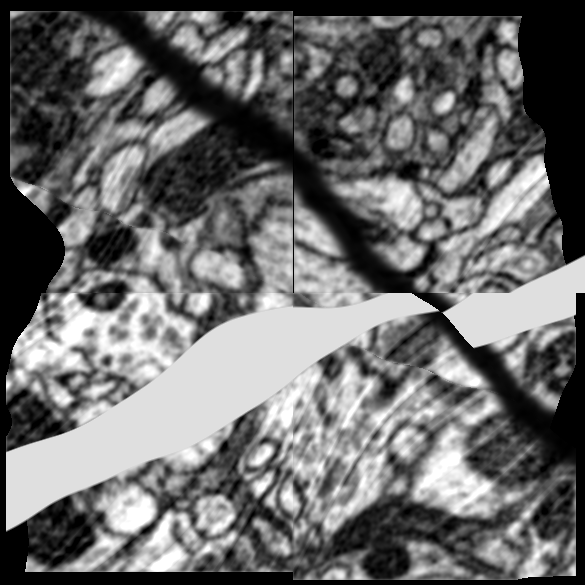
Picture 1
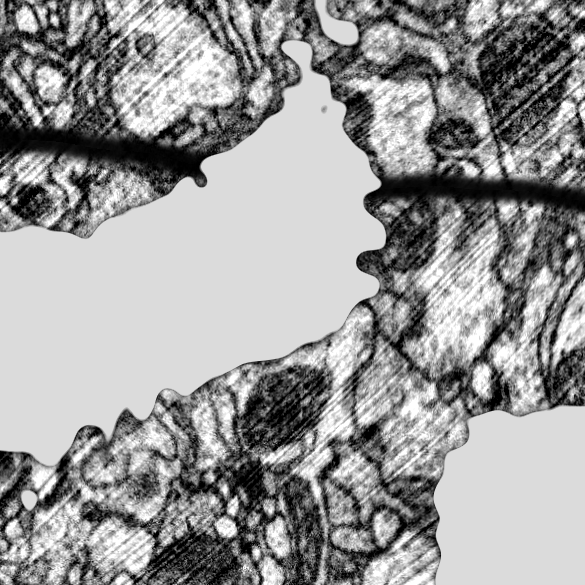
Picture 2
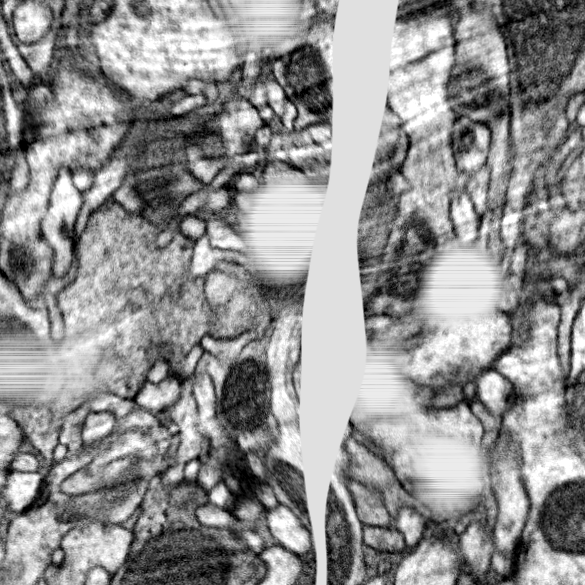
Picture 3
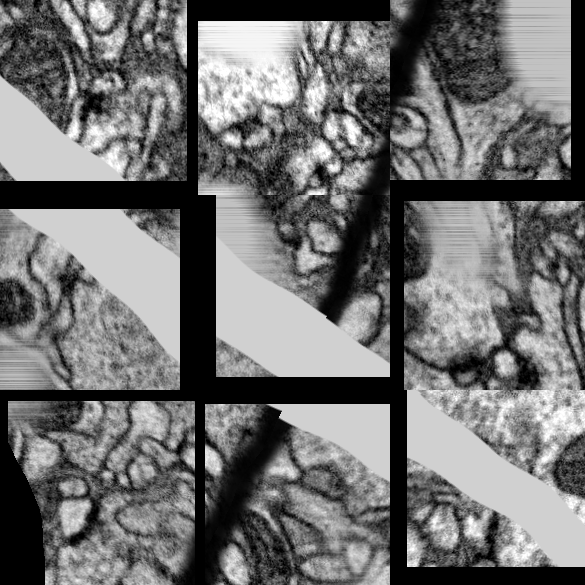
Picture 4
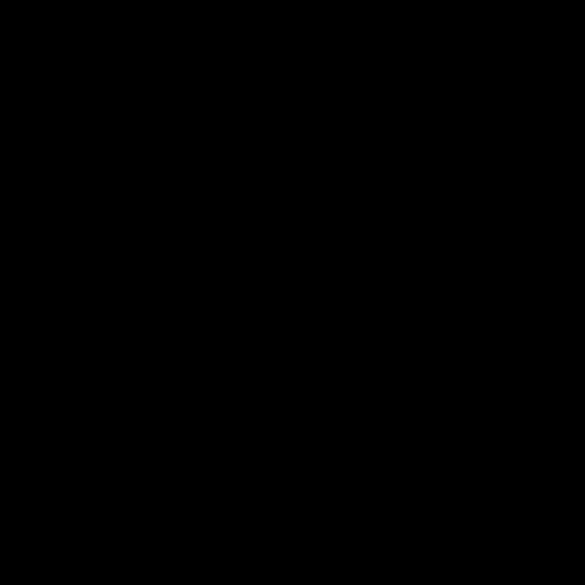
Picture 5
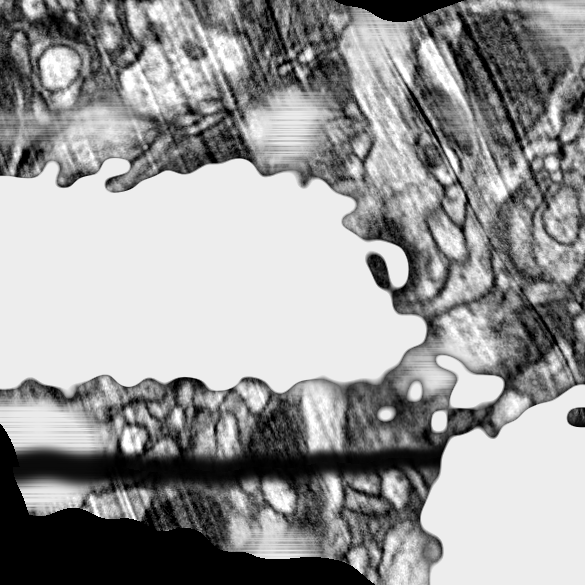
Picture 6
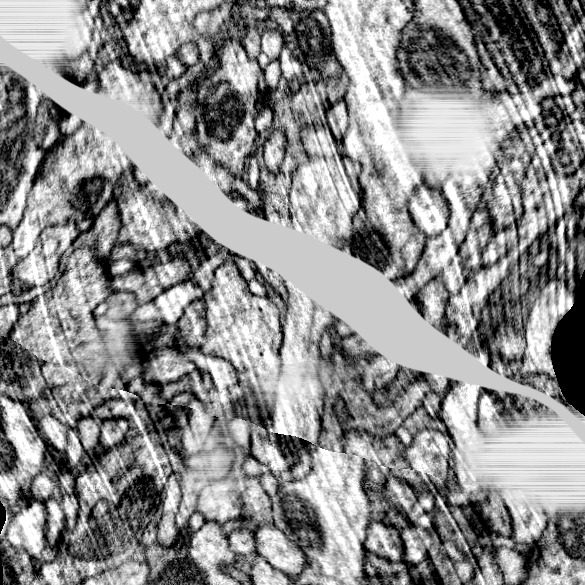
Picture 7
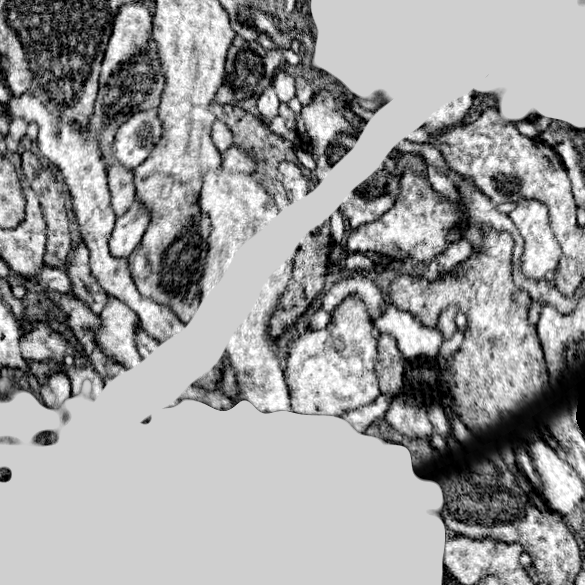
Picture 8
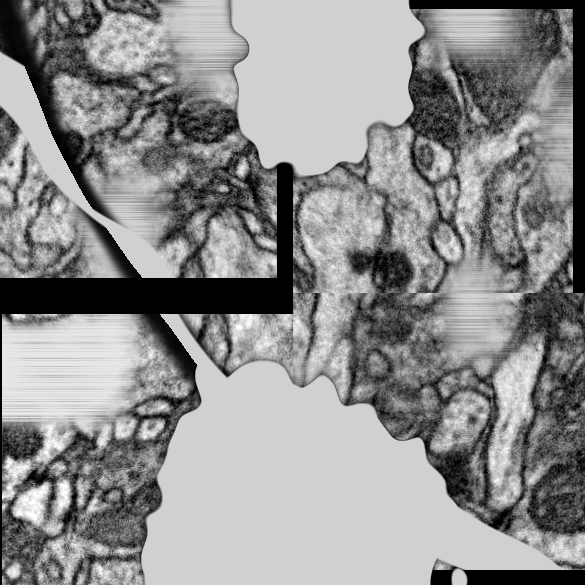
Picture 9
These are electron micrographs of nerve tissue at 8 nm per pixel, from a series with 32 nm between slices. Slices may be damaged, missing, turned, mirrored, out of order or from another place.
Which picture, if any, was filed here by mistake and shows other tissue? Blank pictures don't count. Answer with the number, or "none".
1

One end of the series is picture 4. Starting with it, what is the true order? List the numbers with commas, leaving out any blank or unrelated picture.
4, 2, 3, 6, 8, 7, 9

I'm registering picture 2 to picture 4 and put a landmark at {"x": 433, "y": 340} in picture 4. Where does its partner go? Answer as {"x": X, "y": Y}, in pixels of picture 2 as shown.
{"x": 427, "y": 344}

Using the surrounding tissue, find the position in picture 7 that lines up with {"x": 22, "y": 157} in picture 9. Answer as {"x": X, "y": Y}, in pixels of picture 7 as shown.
{"x": 24, "y": 203}

